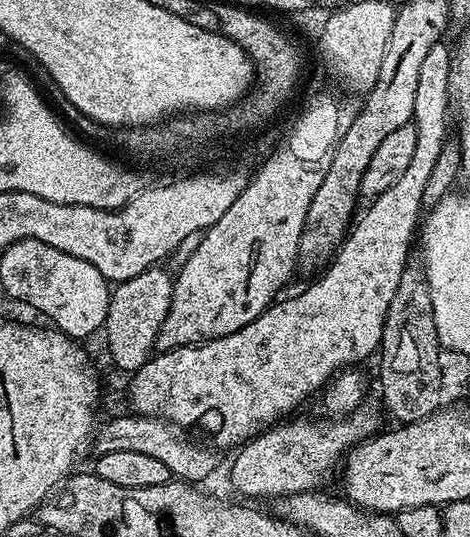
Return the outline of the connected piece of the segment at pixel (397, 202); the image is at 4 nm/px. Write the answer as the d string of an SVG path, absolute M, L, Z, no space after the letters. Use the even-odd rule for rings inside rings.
M445 42L432 45L432 49L428 49L427 55L420 68L418 84L416 85L416 101L412 104L414 110L413 125L416 129L416 149L412 152L412 161L408 165L408 169L404 169L404 174L396 180L396 185L392 185L392 189L384 189L384 193L380 193L376 198L369 200L366 212L359 214L353 220L352 226L345 239L342 240L340 246L333 252L332 258L329 260L330 268L315 281L311 287L303 289L299 295L294 295L291 299L287 297L279 298L270 304L270 308L264 313L260 313L260 317L256 321L252 321L248 325L244 325L244 329L236 329L236 333L228 333L228 337L216 337L207 343L196 343L193 347L181 347L180 349L172 349L171 351L159 351L139 370L133 372L129 376L130 379L130 403L135 412L139 415L147 415L153 419L162 419L165 423L173 425L175 428L195 427L198 431L203 431L210 440L209 446L214 449L218 447L237 448L239 445L251 440L255 435L267 430L271 425L277 424L279 421L285 420L289 411L294 410L305 401L309 395L321 392L326 384L338 374L339 371L345 371L353 368L355 365L362 365L370 354L372 356L379 350L381 345L381 337L384 333L384 325L386 314L388 313L389 302L396 294L396 287L400 284L401 274L408 264L410 255L410 242L415 242L416 232L420 227L420 216L423 214L421 198L424 195L424 185L427 184L428 177L431 176L432 168L435 167L436 157L440 154L440 149L444 148L444 143L448 140L448 136L452 131L452 112L450 110L450 98L448 97L448 73L452 73L452 51Z

